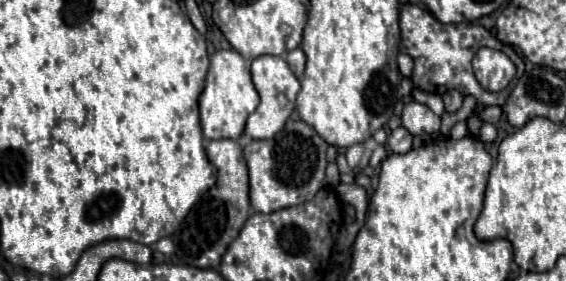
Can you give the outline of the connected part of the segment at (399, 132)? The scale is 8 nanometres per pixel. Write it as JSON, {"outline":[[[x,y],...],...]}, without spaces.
{"outline":[[[399,126],[399,128],[395,128],[395,130],[389,134],[387,144],[389,144],[391,152],[395,152],[395,154],[405,154],[405,152],[411,150],[411,140],[413,140],[413,136],[411,136],[403,126]]]}

